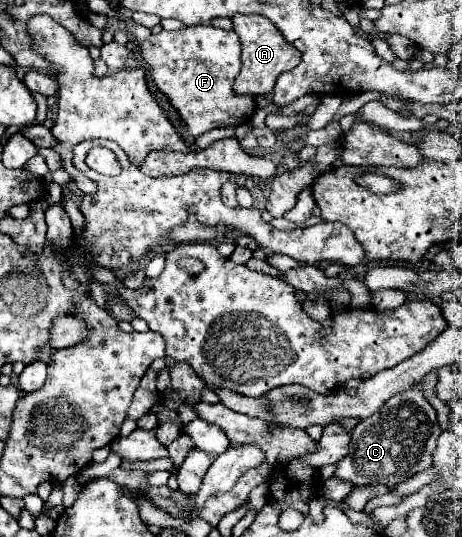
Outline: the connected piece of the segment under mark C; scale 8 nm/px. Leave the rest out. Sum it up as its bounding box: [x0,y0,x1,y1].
[336,385,442,487]

